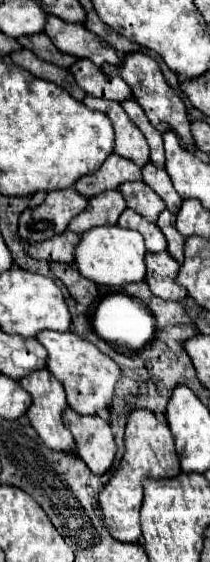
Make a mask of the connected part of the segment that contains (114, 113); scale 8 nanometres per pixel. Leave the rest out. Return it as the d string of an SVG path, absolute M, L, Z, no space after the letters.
M87 94L83 104L91 110L105 112L111 118L113 128L115 128L115 154L129 158L139 166L149 164L151 152L149 152L147 140L139 132L139 128L127 118L127 114L119 102L111 102L111 100L103 100L103 98L95 98L95 96Z

